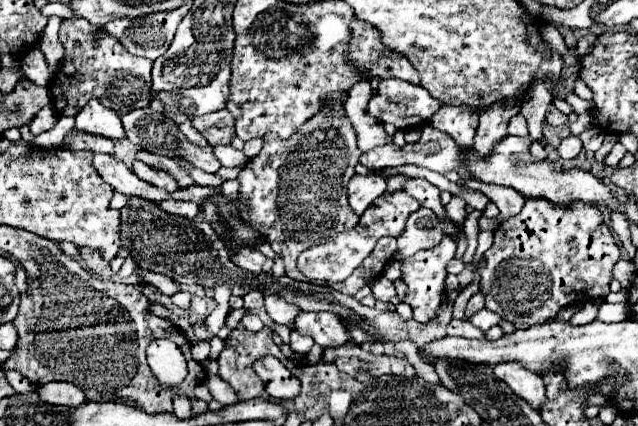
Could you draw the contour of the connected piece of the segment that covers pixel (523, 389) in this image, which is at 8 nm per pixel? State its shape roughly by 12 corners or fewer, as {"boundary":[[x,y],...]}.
{"boundary":[[518,362],[494,366],[494,374],[538,410],[546,388],[536,372]]}

